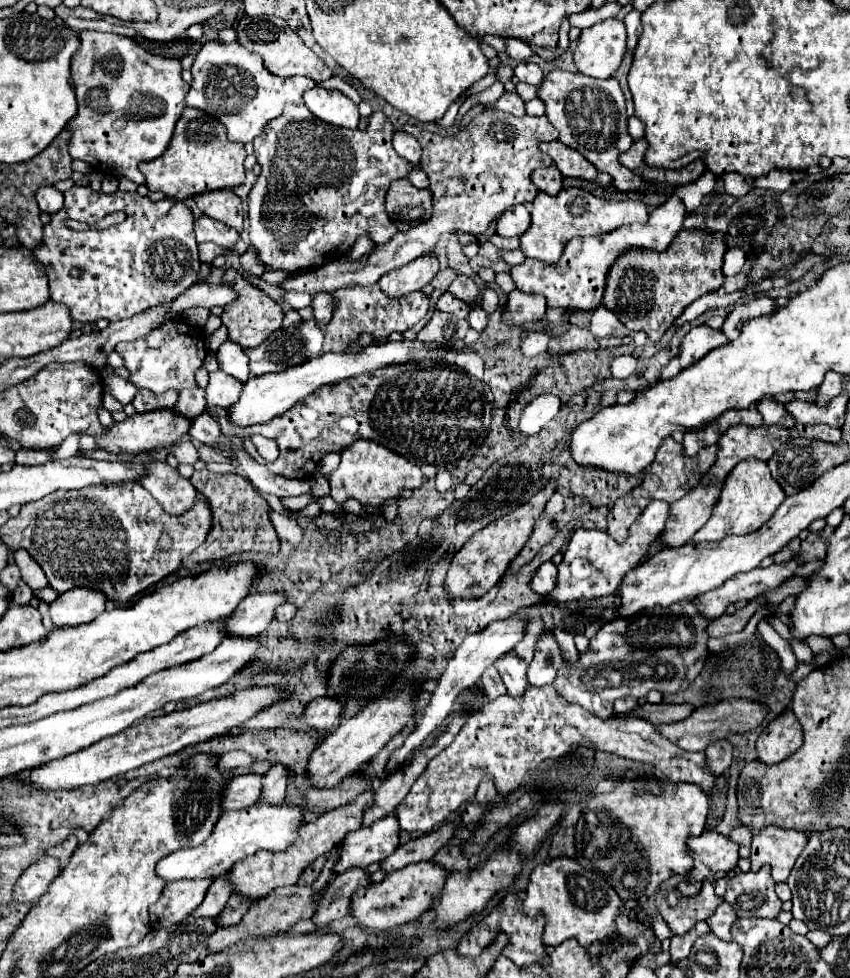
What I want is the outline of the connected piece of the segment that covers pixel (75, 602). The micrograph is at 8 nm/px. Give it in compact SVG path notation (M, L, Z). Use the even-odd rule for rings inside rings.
M75 587L63 595L59 595L51 605L53 627L71 627L93 621L99 613L105 611L109 599L103 593L87 587Z

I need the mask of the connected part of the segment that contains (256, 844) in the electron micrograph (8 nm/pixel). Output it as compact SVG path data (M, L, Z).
M255 803L241 811L225 811L223 817L217 821L211 837L193 849L179 849L169 855L165 855L157 863L157 873L167 883L177 879L203 879L203 877L219 877L221 873L227 873L235 861L241 861L245 857L251 857L255 851L283 851L295 841L295 833L305 825L303 817L305 807L293 805L293 803Z

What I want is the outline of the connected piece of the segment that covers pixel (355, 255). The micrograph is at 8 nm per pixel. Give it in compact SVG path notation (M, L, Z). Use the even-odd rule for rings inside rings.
M361 235L361 237L355 241L355 245L351 247L349 255L351 255L351 259L361 259L365 253L371 253L373 247L375 247L375 243L369 239L369 235Z

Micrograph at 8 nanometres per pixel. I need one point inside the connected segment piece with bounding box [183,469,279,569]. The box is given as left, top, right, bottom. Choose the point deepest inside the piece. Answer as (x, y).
(241, 522)

